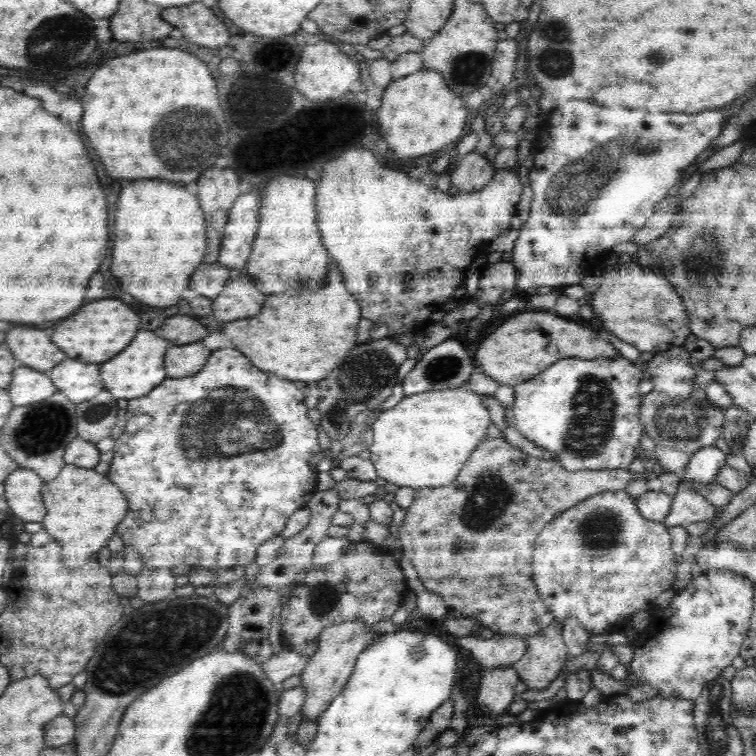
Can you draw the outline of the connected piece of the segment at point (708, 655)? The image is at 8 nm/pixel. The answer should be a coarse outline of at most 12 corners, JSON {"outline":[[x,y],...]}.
{"outline":[[695,572],[628,665],[695,703],[740,654],[755,584]]}

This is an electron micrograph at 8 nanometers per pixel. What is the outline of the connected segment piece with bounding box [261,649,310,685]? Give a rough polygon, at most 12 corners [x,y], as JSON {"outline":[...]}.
{"outline":[[286,649],[261,664],[270,682],[300,675],[310,658]]}

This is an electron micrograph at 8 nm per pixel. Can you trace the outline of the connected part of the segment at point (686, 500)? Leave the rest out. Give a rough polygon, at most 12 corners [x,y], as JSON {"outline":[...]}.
{"outline":[[685,488],[673,496],[664,526],[706,522],[720,508]]}

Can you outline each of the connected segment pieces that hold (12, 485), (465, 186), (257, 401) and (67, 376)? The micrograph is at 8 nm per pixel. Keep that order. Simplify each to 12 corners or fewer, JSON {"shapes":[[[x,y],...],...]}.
{"shapes":[[[20,467],[8,474],[4,497],[25,523],[43,522],[42,481]],[[471,152],[450,172],[460,192],[482,190],[496,168],[484,154]],[[216,350],[123,404],[152,569],[250,565],[317,490],[294,382]],[[63,360],[46,373],[77,404],[105,389],[99,364]]]}

